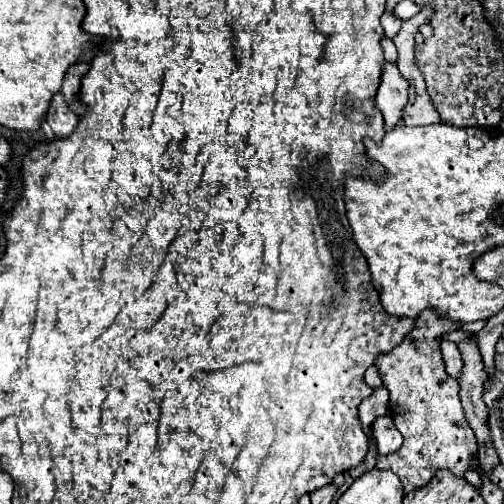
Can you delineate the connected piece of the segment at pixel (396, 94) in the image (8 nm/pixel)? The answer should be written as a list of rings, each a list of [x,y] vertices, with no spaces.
[[[386,61],[380,75],[380,87],[376,93],[376,105],[384,115],[386,129],[394,129],[402,117],[402,109],[408,101],[408,83],[398,73],[396,63]]]

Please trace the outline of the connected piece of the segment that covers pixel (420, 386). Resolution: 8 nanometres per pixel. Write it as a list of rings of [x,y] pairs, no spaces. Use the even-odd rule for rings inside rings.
[[[422,311],[416,319],[414,329],[404,337],[404,341],[376,359],[380,377],[390,391],[390,411],[394,425],[404,437],[404,445],[392,455],[380,455],[376,467],[394,471],[404,485],[404,493],[412,493],[424,487],[438,469],[448,469],[456,477],[464,477],[464,473],[470,469],[470,447],[478,447],[476,435],[470,431],[468,421],[464,419],[458,381],[446,373],[438,347],[438,337],[458,327],[460,323],[438,317],[436,311]]]

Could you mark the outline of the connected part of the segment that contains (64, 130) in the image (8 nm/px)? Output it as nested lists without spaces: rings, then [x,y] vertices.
[[[58,93],[58,95],[52,97],[46,121],[52,127],[52,131],[54,131],[56,137],[64,137],[64,135],[70,135],[76,129],[78,115],[68,107],[64,95]]]

